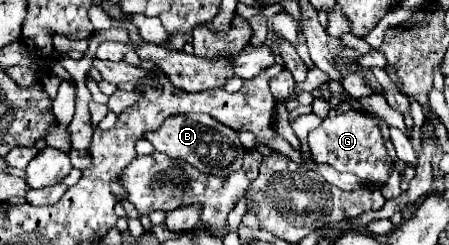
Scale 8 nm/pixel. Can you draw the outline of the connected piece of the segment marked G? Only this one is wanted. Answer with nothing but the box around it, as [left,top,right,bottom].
[308,102,390,182]

